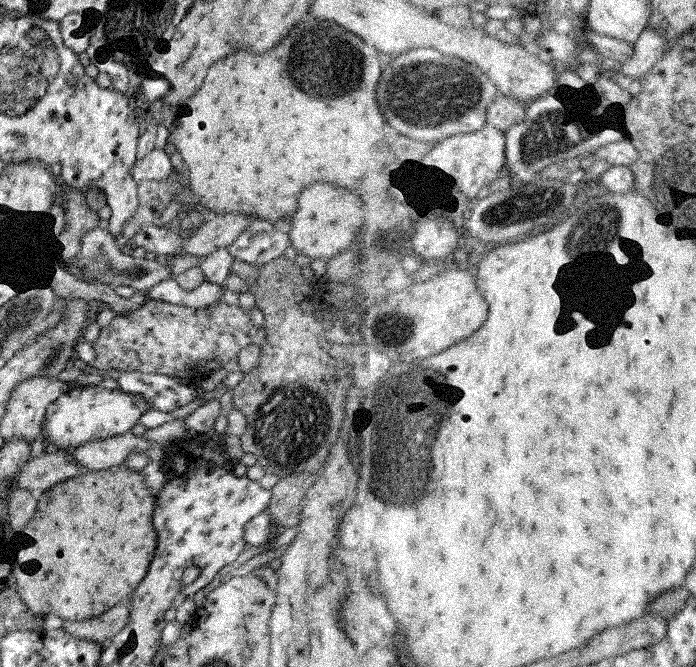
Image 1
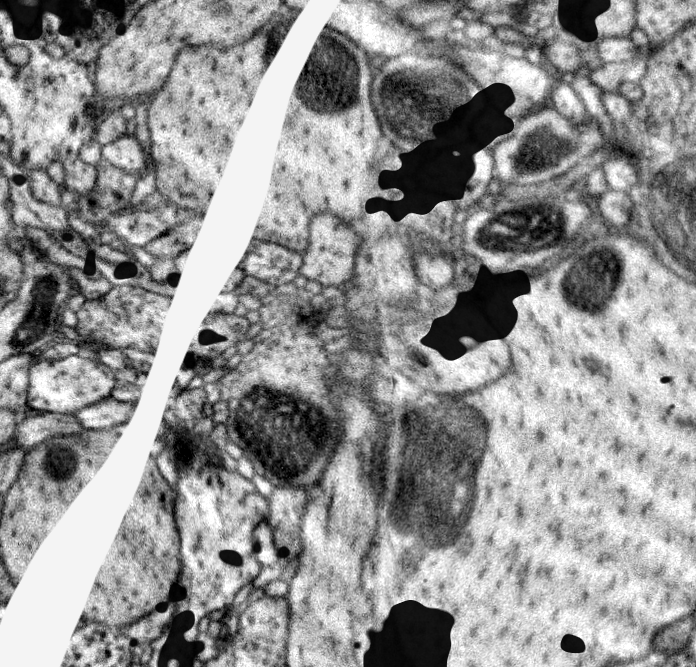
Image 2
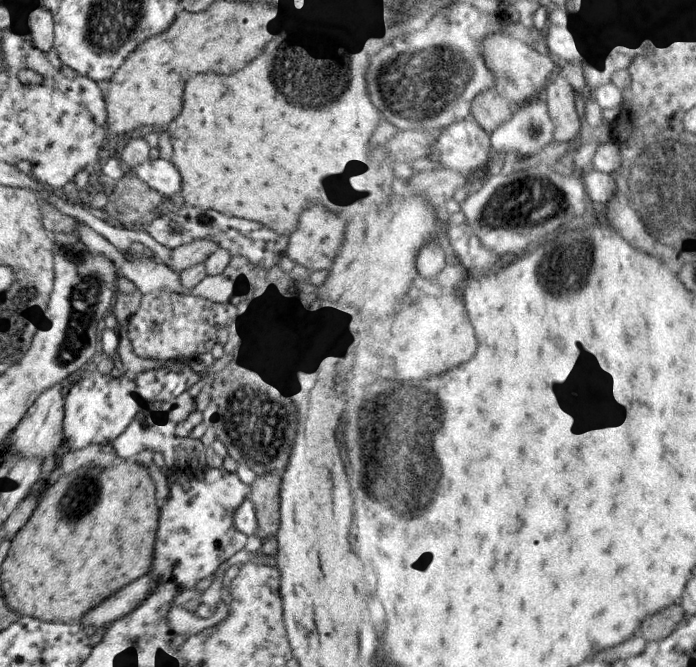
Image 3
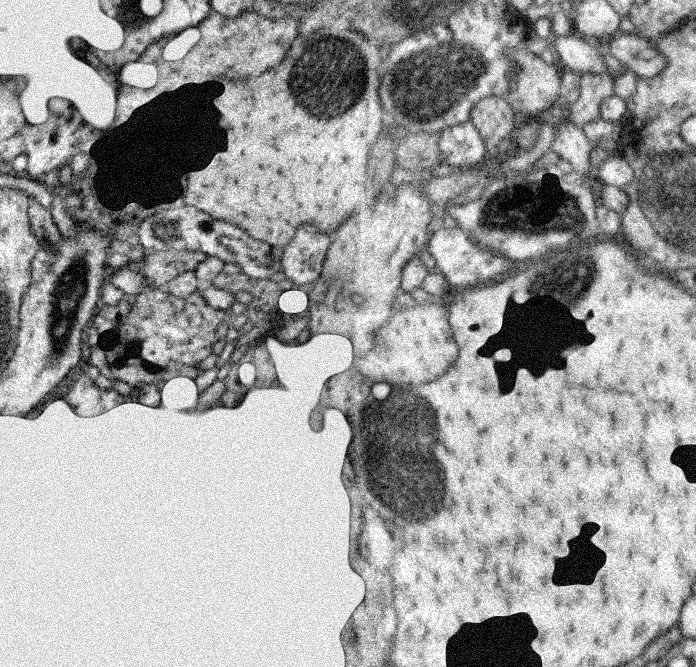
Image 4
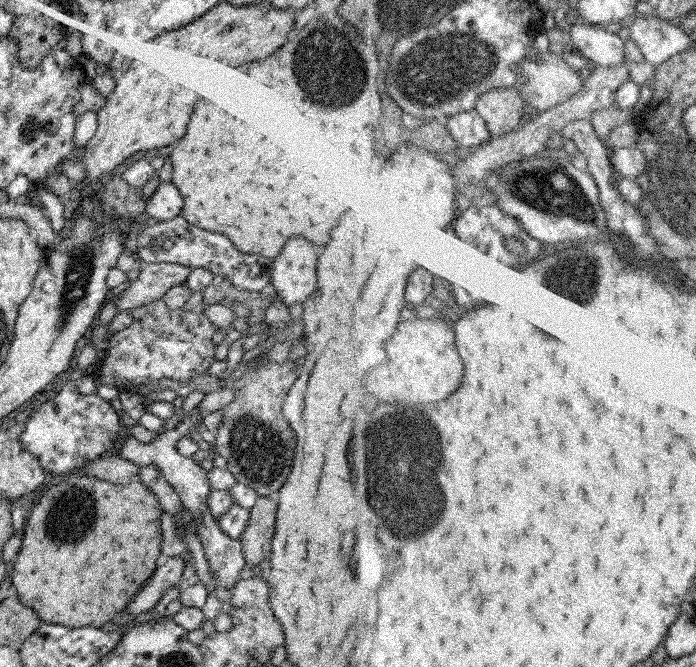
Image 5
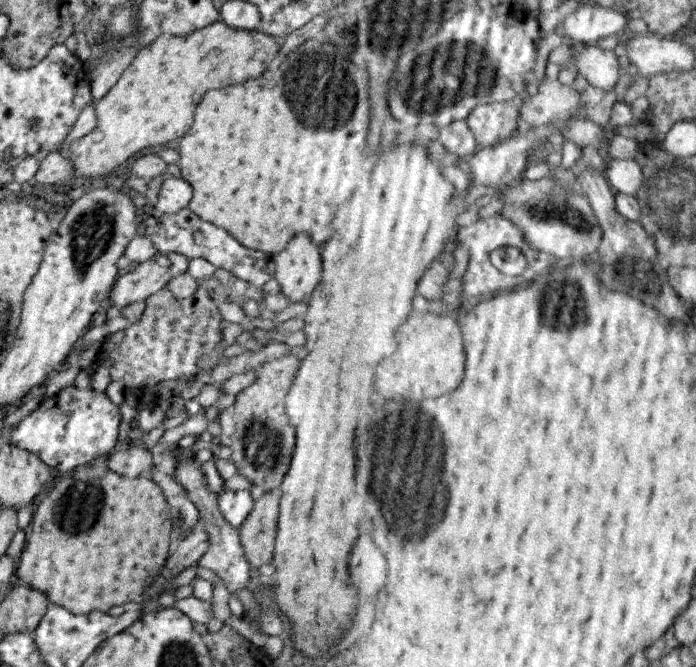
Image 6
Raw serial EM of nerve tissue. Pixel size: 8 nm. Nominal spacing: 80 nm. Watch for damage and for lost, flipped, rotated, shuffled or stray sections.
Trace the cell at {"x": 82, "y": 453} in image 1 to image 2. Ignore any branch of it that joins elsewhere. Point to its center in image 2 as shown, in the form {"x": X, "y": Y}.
{"x": 113, "y": 411}

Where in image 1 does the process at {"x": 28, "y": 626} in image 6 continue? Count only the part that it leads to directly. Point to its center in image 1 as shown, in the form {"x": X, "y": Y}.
{"x": 9, "y": 614}

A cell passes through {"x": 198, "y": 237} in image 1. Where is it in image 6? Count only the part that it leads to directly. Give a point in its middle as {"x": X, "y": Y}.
{"x": 135, "y": 286}

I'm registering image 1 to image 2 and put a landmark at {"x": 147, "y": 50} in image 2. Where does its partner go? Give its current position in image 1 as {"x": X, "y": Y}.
{"x": 181, "y": 70}

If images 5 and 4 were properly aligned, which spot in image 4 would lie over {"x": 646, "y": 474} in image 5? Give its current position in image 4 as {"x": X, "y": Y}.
{"x": 644, "y": 449}

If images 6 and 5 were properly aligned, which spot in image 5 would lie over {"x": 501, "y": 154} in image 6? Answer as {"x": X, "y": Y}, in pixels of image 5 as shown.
{"x": 508, "y": 141}

